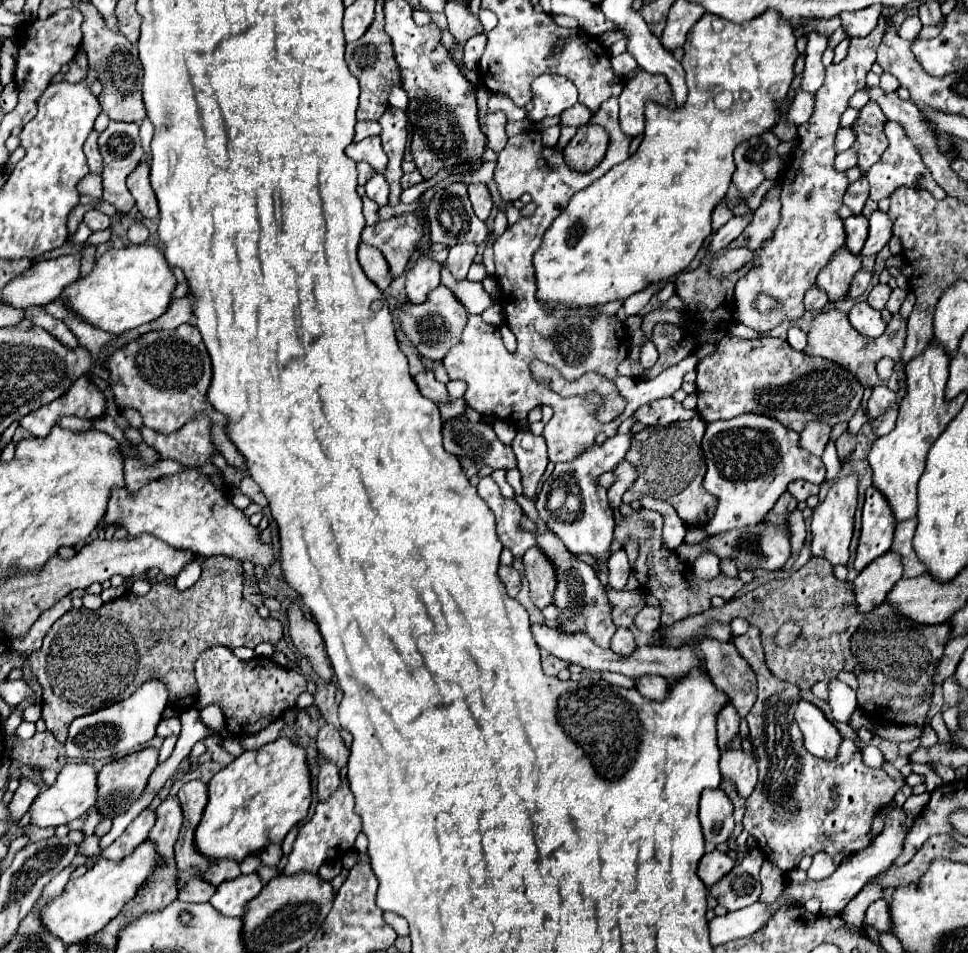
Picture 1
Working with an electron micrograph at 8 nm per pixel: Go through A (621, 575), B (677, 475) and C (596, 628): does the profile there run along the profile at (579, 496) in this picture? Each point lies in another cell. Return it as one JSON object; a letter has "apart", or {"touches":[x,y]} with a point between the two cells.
{"A":{"touches":[607,569]},"B":{"touches":[629,447]},"C":{"touches":[562,542]}}

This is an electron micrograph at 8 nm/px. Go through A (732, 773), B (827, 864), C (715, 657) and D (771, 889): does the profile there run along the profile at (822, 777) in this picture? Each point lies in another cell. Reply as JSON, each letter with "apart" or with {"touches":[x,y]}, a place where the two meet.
{"A":{"touches":[757,775]},"B":{"touches":[828,855]},"C":{"touches":[753,672]},"D":{"touches":[775,865]}}

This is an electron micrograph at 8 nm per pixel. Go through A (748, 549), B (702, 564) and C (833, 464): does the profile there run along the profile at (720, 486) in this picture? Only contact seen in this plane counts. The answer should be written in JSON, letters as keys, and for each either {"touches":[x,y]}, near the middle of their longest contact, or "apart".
{"A":{"touches":[735,528]},"B":"apart","C":{"touches":[824,467]}}

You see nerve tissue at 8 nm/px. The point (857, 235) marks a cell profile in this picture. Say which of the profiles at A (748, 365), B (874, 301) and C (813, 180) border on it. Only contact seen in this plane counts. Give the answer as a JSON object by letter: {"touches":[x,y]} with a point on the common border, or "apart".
{"A":"apart","B":"apart","C":{"touches":[844,233]}}

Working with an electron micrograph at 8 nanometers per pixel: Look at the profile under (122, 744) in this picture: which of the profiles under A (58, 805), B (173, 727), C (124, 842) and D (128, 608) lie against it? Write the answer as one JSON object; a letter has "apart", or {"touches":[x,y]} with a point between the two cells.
{"A":{"touches":[78,760]},"B":{"touches":[157,725]},"C":"apart","D":{"touches":[120,700]}}

